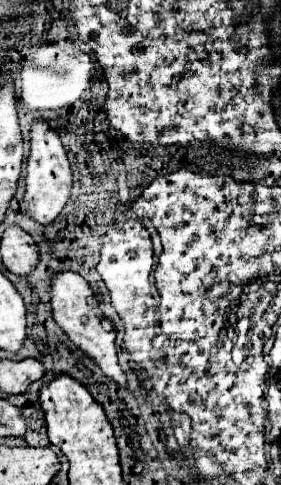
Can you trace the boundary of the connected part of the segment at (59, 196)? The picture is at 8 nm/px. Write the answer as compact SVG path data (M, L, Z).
M35 121L31 127L31 153L29 153L25 181L27 181L25 203L29 207L27 215L43 227L55 223L65 203L69 201L71 187L73 187L73 173L71 173L71 165L69 165L69 159L61 145L59 135L51 131L45 121Z

